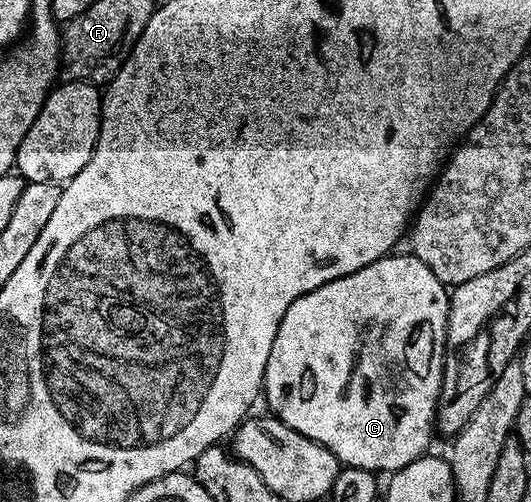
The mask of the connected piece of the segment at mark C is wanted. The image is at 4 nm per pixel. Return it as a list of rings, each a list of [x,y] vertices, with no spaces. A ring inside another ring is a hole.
[[[389,255],[354,271],[350,275],[342,275],[290,303],[286,315],[282,315],[282,323],[276,332],[276,338],[270,351],[270,359],[266,363],[266,374],[269,378],[276,377],[279,373],[292,373],[296,385],[300,389],[312,389],[312,397],[316,402],[313,405],[304,405],[301,409],[295,409],[288,405],[282,412],[282,420],[291,429],[298,431],[303,437],[317,441],[320,445],[327,445],[338,458],[341,466],[361,466],[366,471],[380,475],[397,473],[404,465],[414,463],[429,452],[427,447],[434,437],[434,426],[438,406],[440,405],[440,388],[444,382],[444,340],[448,337],[448,310],[450,308],[450,293],[443,283],[436,278],[434,271],[422,263],[422,259],[411,255],[396,257]]]

